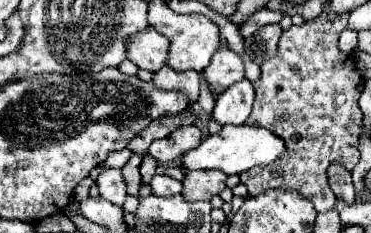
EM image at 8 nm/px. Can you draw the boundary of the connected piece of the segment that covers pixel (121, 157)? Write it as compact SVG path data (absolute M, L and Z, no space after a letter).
M122 149L122 151L112 151L108 155L108 159L102 163L106 169L122 169L126 165L126 161L132 157L132 153L128 149Z

